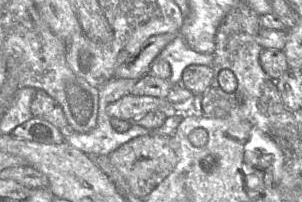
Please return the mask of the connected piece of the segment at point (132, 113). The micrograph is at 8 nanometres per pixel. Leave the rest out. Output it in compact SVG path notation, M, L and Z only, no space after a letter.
M131 94L110 103L106 109L110 118L121 118L130 122L156 110L163 112L166 117L177 114L173 103L165 98L134 96Z

